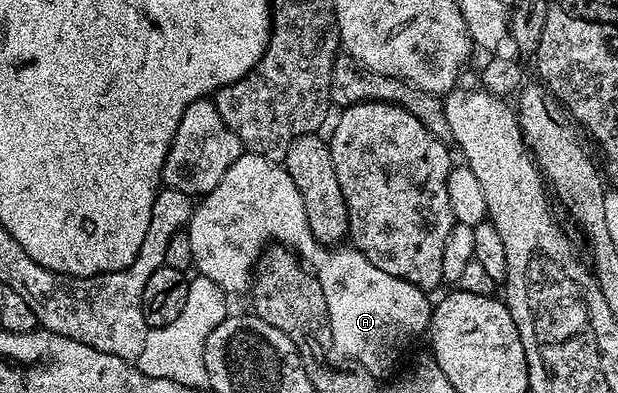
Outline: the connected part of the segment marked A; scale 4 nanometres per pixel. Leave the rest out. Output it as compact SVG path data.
M240 154L238 161L234 161L234 165L226 169L222 181L218 181L210 194L203 196L195 204L186 234L190 241L195 270L210 277L210 281L214 281L214 285L218 285L226 293L249 290L254 260L265 245L275 241L295 251L301 260L310 264L316 279L322 285L322 293L326 293L333 348L337 352L340 350L348 358L345 360L362 365L362 369L366 369L371 375L383 377L399 361L400 354L423 331L425 334L429 330L433 304L428 303L429 296L425 291L410 281L399 279L390 273L382 273L378 265L370 265L367 257L351 245L331 247L317 243L306 221L306 205L302 205L302 193L298 193L298 185L294 185L290 173L283 165L267 159L265 155Z

